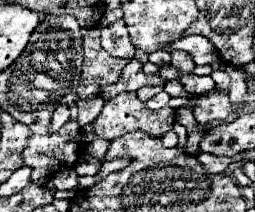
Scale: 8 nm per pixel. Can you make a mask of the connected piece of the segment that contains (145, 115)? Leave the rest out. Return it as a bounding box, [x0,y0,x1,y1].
[92,93,174,141]

